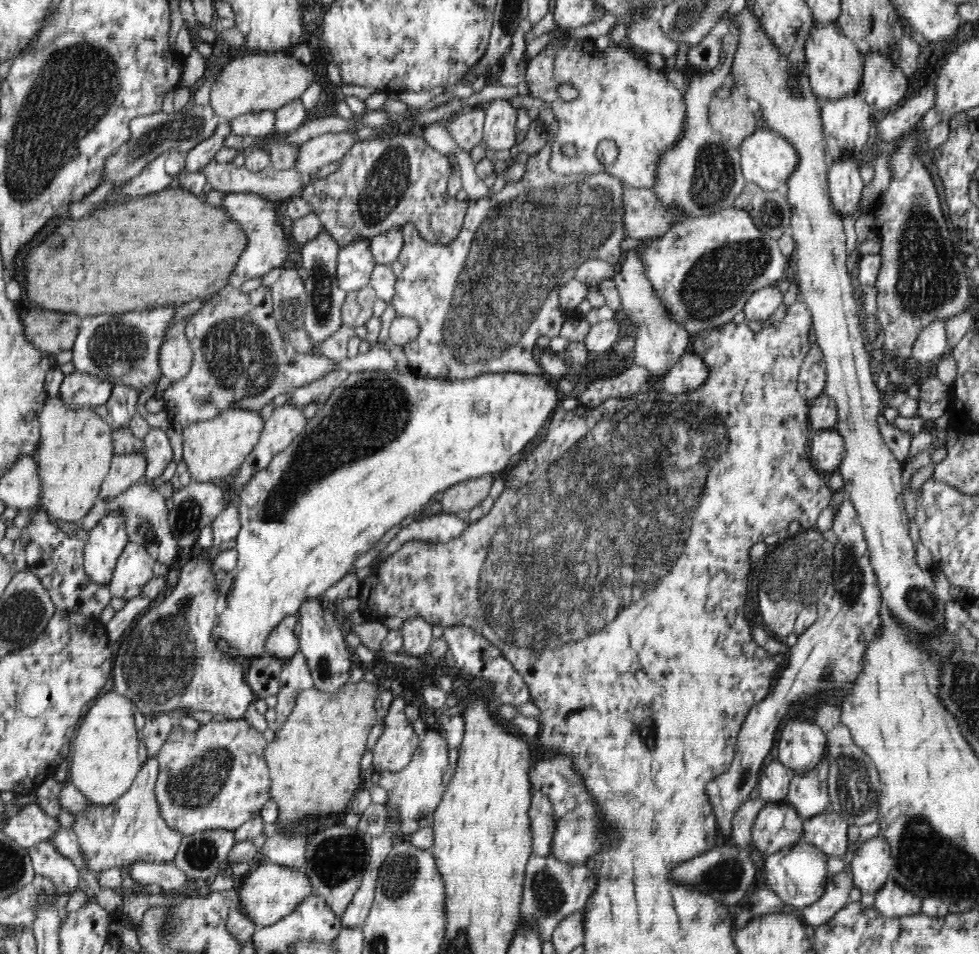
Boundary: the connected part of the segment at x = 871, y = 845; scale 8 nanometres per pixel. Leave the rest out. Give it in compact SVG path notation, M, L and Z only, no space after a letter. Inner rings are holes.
M878 834L857 844L849 856L853 886L863 894L876 894L890 877L893 866L890 845Z

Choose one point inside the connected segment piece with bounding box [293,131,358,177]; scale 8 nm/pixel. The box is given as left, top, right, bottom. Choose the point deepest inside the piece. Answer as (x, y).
(321, 150)

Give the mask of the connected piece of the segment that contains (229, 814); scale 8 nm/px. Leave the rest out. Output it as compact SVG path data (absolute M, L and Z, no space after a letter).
M227 719L226 722L212 720L196 731L188 731L187 727L180 725L172 727L157 756L159 772L154 788L157 805L166 825L182 836L220 829L235 833L247 820L258 815L271 799L266 747L263 733L244 719Z

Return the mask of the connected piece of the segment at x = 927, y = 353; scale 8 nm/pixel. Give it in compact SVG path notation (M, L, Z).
M934 321L923 328L911 351L911 361L917 365L942 358L948 352L945 321Z

